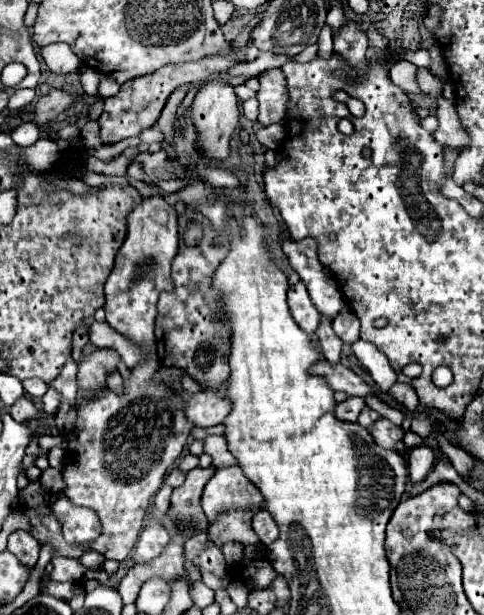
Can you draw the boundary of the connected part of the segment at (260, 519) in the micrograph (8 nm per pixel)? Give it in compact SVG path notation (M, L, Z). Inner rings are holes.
M259 510L259 512L253 516L253 530L255 530L255 534L259 536L259 540L261 540L265 546L269 546L271 542L275 542L277 536L279 536L279 528L277 528L273 516L271 516L267 510Z

